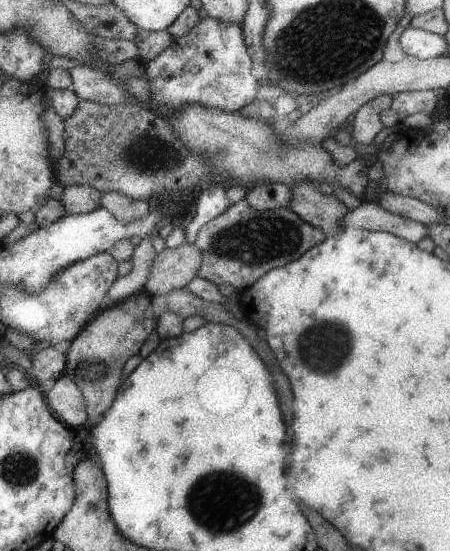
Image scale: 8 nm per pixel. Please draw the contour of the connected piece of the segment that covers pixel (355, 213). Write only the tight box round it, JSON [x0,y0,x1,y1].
[341,201,430,243]

